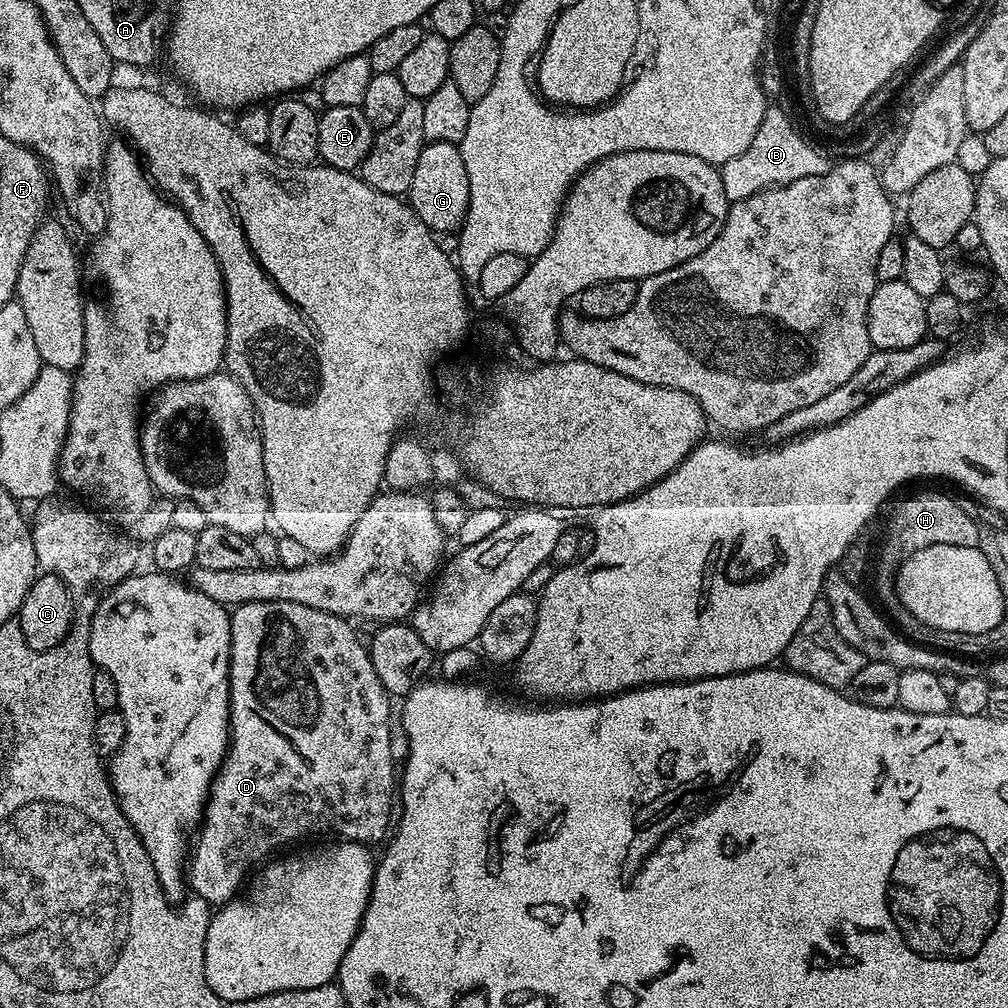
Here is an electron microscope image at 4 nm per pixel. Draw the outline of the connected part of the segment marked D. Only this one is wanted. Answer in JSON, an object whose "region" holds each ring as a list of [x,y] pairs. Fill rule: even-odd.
{"region":[[[246,602],[245,604],[237,604],[231,609],[230,615],[230,638],[232,645],[230,646],[230,666],[228,667],[228,731],[230,739],[228,742],[228,753],[224,756],[224,761],[220,763],[220,769],[217,770],[215,778],[212,780],[212,786],[208,789],[208,802],[204,806],[204,819],[198,825],[198,831],[194,836],[194,843],[190,848],[190,855],[186,860],[186,884],[195,895],[198,895],[206,901],[209,906],[223,906],[230,900],[237,899],[238,893],[241,891],[240,883],[249,879],[250,873],[257,866],[263,865],[273,854],[279,853],[283,844],[292,844],[295,840],[304,840],[307,836],[320,836],[323,832],[329,832],[329,837],[339,838],[344,842],[355,842],[365,846],[373,846],[380,839],[383,841],[389,835],[390,824],[388,828],[388,819],[393,819],[394,808],[392,812],[392,800],[394,804],[394,776],[392,780],[392,720],[394,724],[394,712],[392,716],[392,708],[388,705],[390,695],[383,688],[382,682],[379,681],[378,674],[375,672],[373,657],[369,655],[369,649],[366,647],[365,641],[360,641],[356,637],[356,632],[351,628],[349,621],[343,616],[335,616],[334,614],[326,614],[322,610],[314,610],[310,606],[302,606],[298,602]]]}

